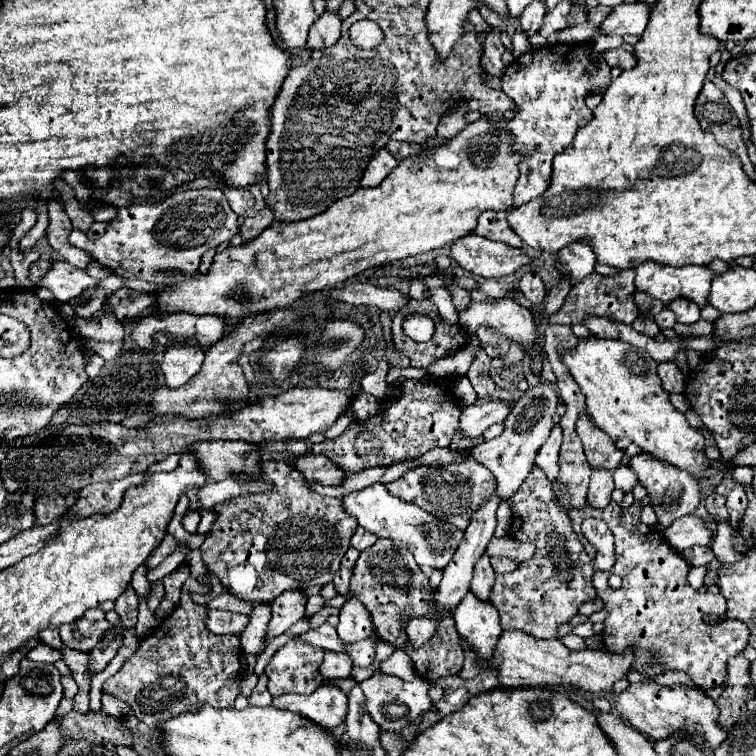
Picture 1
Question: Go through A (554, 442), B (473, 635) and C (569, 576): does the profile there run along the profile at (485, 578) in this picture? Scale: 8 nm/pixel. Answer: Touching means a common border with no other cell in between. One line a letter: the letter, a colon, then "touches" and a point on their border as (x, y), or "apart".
A: apart
B: touches (478, 597)
C: touches (491, 587)

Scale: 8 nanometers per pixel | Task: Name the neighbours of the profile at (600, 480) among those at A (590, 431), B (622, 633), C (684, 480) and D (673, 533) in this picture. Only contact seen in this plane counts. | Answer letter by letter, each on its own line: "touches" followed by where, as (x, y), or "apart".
A: touches (602, 467)
B: touches (597, 507)
C: apart
D: apart

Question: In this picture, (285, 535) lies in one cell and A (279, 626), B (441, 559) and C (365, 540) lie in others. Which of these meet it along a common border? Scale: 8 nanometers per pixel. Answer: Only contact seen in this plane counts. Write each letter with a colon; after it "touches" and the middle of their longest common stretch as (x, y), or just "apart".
A: touches (286, 591)
B: touches (348, 513)
C: touches (352, 535)

